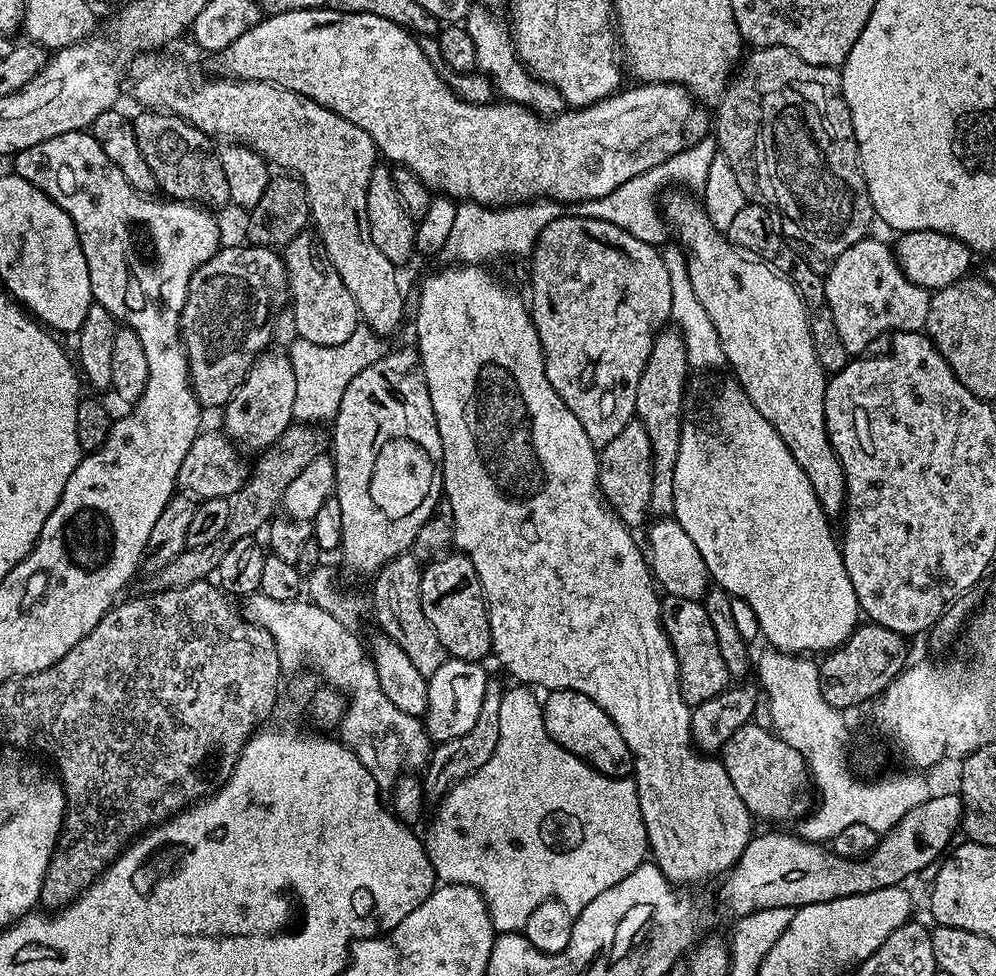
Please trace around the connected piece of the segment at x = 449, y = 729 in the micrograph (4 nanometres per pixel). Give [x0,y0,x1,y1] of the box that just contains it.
[422,659,490,742]

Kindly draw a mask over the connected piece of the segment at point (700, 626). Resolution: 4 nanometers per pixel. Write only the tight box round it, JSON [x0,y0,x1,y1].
[660,595,730,706]

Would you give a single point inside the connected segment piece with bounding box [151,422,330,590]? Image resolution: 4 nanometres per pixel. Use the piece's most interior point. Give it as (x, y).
(253, 505)

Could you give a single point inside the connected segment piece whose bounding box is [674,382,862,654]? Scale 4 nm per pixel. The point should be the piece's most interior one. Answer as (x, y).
(747, 505)

